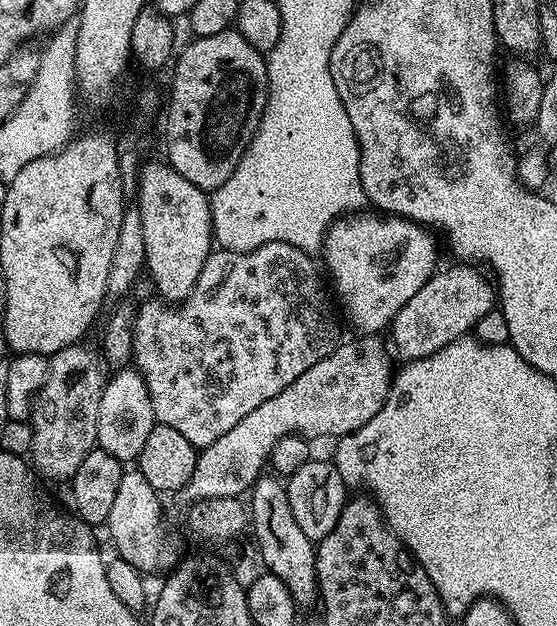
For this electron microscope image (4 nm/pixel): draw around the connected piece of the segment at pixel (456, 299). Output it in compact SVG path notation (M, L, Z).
M473 265L453 266L457 267L434 271L427 285L423 285L423 289L419 289L419 293L415 293L399 313L395 313L391 324L391 347L398 360L422 359L443 349L443 345L468 336L476 328L479 317L494 310L495 287L490 276Z

